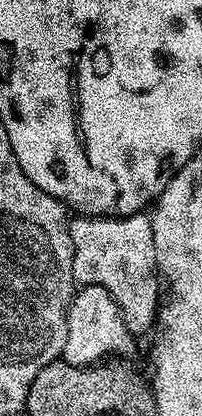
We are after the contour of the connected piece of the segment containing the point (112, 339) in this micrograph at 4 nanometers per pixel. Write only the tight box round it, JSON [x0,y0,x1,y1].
[61,285,132,367]

